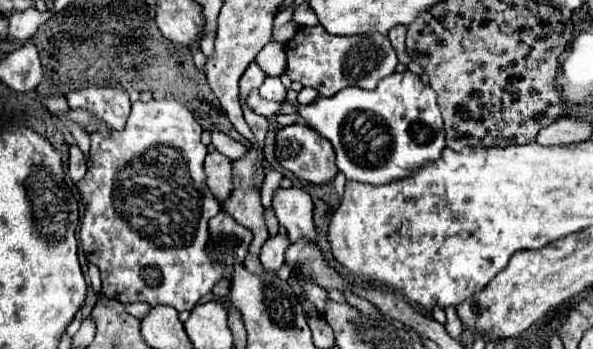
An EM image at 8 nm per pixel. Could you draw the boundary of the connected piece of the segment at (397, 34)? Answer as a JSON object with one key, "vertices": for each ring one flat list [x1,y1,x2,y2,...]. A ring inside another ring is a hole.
{"vertices":[[403,25,393,27,389,31,389,41,391,41,391,45,393,45,393,49,395,49,397,57,399,57,399,63,409,65,411,63,411,57,405,51,405,31,407,31,407,27,403,27]]}

